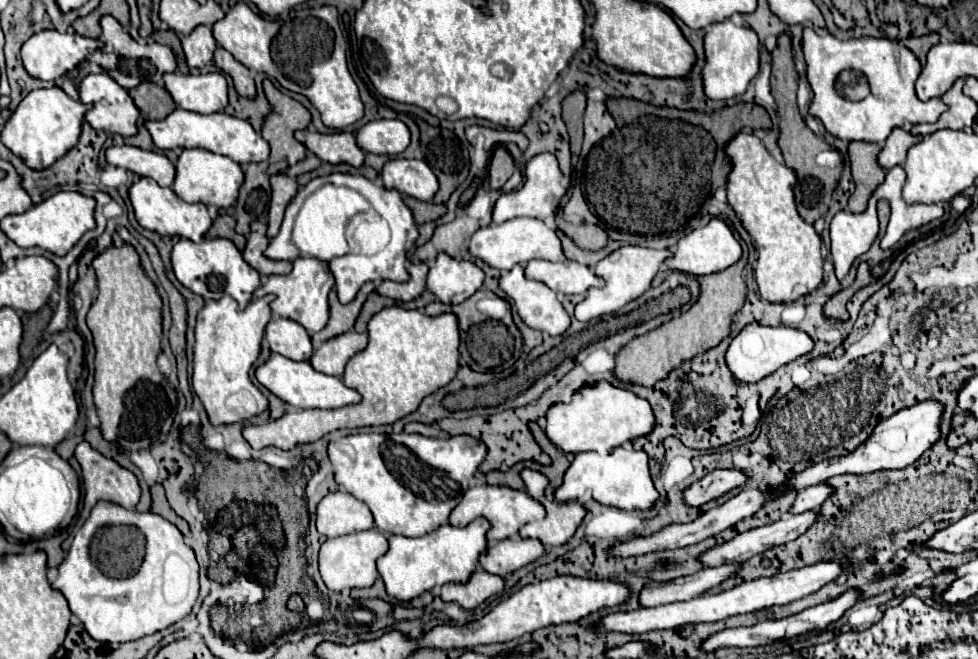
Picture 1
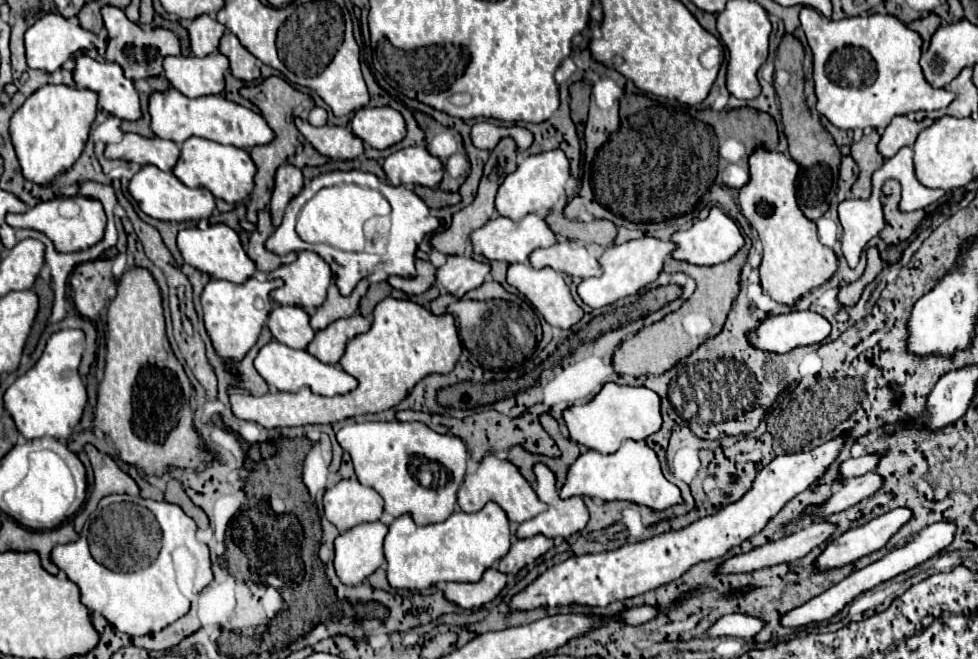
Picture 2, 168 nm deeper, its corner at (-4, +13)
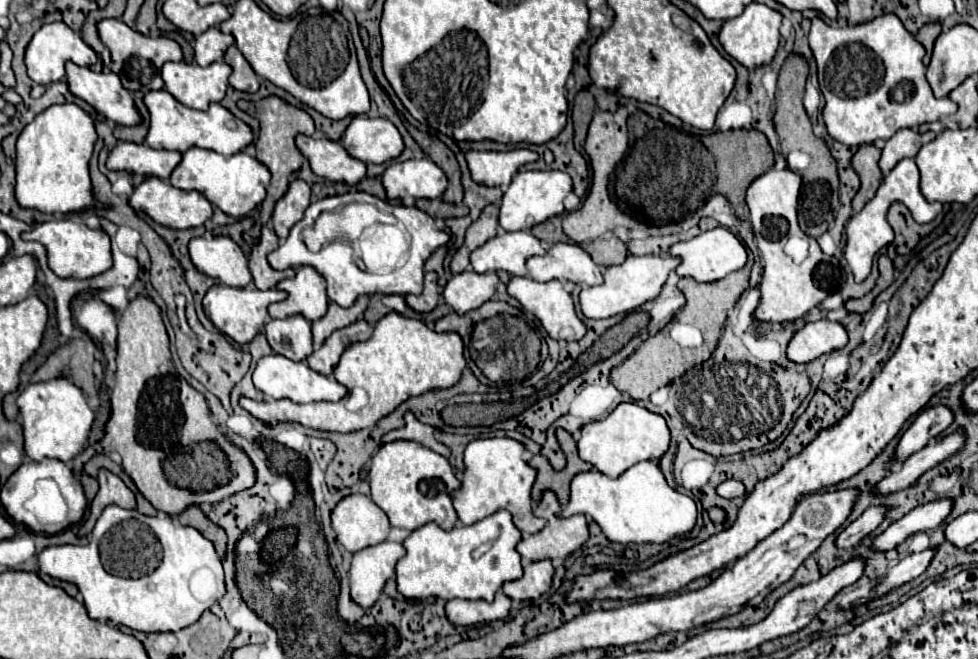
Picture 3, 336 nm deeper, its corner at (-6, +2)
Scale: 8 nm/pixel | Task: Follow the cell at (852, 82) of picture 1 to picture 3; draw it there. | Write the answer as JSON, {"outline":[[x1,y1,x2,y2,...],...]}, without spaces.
{"outline":[[884,14,870,22,844,28,834,28,828,26,822,18,814,18,808,40,818,64,820,90,826,98,822,116,828,134,840,144,860,146,872,144,876,140,888,140,900,128,916,128,924,122,936,122,942,116,950,116,958,110,958,106,950,98,934,98,930,84,924,76,924,46,904,28,896,14]]}

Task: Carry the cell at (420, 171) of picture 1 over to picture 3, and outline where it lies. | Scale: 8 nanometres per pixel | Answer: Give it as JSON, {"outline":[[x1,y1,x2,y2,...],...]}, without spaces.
{"outline":[[430,160,394,162,382,174,382,184,390,200,440,198,448,186,444,172]]}

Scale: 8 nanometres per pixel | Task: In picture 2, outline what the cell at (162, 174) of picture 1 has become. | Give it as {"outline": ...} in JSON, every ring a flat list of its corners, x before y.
{"outline":[[124,133,120,143,106,145,104,155,108,159,126,159,138,165,156,165,162,171,172,171,180,159,180,149,174,141]]}

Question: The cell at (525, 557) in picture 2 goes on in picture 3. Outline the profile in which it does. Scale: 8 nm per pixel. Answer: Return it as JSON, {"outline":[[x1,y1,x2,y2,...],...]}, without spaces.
{"outline":[[550,560,530,562,524,566,524,576,502,586,504,594,512,600,534,600,550,590,554,566]]}

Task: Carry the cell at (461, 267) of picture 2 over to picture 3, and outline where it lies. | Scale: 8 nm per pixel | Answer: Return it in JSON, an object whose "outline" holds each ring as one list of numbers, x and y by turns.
{"outline":[[462,272,448,280,442,296,456,314,466,314,470,310,476,310,484,302,492,300,496,294,496,286,496,272]]}

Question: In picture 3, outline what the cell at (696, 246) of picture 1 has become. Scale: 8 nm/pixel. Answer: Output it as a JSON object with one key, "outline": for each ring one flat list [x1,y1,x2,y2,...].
{"outline":[[722,226,714,228,714,230,708,230,708,232,702,232,702,234,698,234,692,240,674,244,670,248,670,254,682,258,682,264,676,268,676,274,680,278,684,278,684,276,692,278,692,280,696,280,700,284,726,278,730,272,740,270,746,264,746,258,748,258,744,244,730,230,726,230]]}

